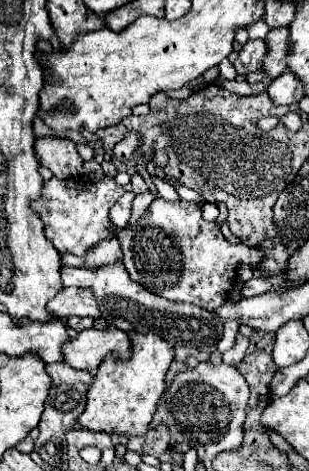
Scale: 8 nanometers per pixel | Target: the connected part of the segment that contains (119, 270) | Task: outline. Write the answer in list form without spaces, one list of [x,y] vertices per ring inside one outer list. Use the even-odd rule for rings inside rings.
[[[115,262],[101,268],[63,268],[61,270],[63,284],[75,288],[93,288],[93,294],[101,306],[103,318],[123,330],[123,332],[155,332],[165,338],[171,346],[193,346],[203,352],[215,352],[215,344],[223,338],[223,320],[215,312],[193,304],[169,302],[157,294],[151,294],[141,284],[133,282],[123,266],[123,262]]]

